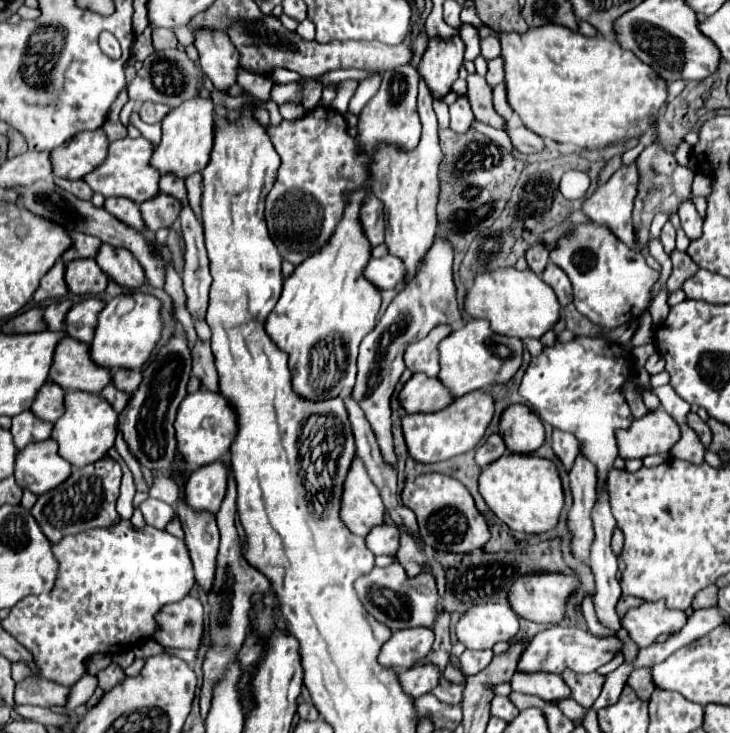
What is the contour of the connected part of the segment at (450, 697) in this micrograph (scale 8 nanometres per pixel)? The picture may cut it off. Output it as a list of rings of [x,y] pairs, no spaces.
[[[441,678],[439,686],[433,690],[433,694],[435,694],[439,700],[447,702],[447,704],[459,704],[459,700],[461,700],[461,692],[463,692],[463,686],[451,684],[451,682],[447,682],[445,678]]]

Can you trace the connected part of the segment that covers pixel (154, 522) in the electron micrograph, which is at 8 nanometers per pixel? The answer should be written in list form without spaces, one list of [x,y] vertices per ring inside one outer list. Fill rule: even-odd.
[[[147,498],[147,500],[139,506],[139,510],[143,512],[147,524],[151,524],[151,526],[155,526],[155,528],[161,528],[161,530],[163,530],[165,524],[173,518],[173,506],[165,504],[165,502],[161,502],[161,500],[153,500],[153,498]]]

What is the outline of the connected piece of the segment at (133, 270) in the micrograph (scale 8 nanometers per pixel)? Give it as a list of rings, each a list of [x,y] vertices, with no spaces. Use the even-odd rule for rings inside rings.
[[[101,244],[95,262],[119,286],[135,290],[147,282],[143,266],[139,266],[139,262],[129,250],[119,250],[115,246]]]

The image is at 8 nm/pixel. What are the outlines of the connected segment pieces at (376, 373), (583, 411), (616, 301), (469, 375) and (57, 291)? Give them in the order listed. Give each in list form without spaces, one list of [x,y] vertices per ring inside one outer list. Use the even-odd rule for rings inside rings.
[[[435,236],[431,248],[425,252],[423,262],[419,264],[415,278],[407,282],[407,286],[393,298],[377,326],[371,334],[367,334],[361,342],[359,360],[357,360],[357,382],[353,386],[353,400],[363,408],[365,418],[369,420],[377,444],[383,452],[385,462],[397,466],[397,458],[393,452],[393,438],[391,438],[391,408],[389,400],[395,390],[395,384],[405,370],[403,352],[409,344],[421,340],[429,330],[439,324],[449,324],[451,328],[459,328],[462,314],[457,302],[457,288],[453,284],[453,244],[443,238]]]
[[[579,336],[575,342],[555,342],[553,348],[545,348],[541,356],[531,358],[519,386],[519,394],[541,420],[575,434],[583,454],[597,466],[599,480],[607,478],[617,458],[615,428],[627,428],[633,422],[633,414],[621,394],[625,378],[633,374],[631,364],[631,354],[619,344]]]
[[[595,222],[577,224],[569,234],[561,236],[549,258],[569,276],[577,310],[605,328],[617,328],[639,318],[647,310],[651,286],[659,278],[659,272],[647,266],[641,252],[627,248],[607,226]]]
[[[471,320],[463,328],[451,332],[439,344],[439,374],[441,384],[455,396],[463,396],[477,388],[487,388],[493,382],[507,382],[521,366],[523,342],[491,332],[487,320]]]
[[[59,258],[59,262],[55,262],[55,266],[41,278],[41,286],[33,294],[33,302],[39,304],[49,298],[63,298],[67,294],[63,272],[65,272],[65,262]]]

